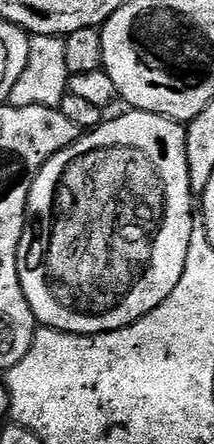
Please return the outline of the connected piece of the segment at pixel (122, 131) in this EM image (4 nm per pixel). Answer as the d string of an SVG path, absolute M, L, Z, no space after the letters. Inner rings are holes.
M125 111L119 117L103 120L97 129L89 130L85 135L79 136L76 143L72 143L64 151L60 151L52 159L48 159L48 163L44 163L44 167L40 171L40 175L36 175L36 179L32 183L32 191L28 195L28 203L26 204L26 229L22 232L22 242L18 248L18 274L20 275L20 283L24 295L28 299L28 303L34 312L35 322L41 323L47 329L58 329L61 333L85 333L93 335L96 333L111 333L117 329L123 329L129 325L134 325L141 317L147 317L156 307L160 307L160 303L164 303L164 299L168 299L168 295L172 295L172 291L176 287L176 283L180 283L180 279L184 275L184 263L188 259L188 247L192 239L192 231L196 224L196 217L190 212L195 212L196 205L192 200L190 192L190 180L188 179L188 151L186 150L186 130L181 124L167 117L161 117L155 113L144 113L141 111Z

